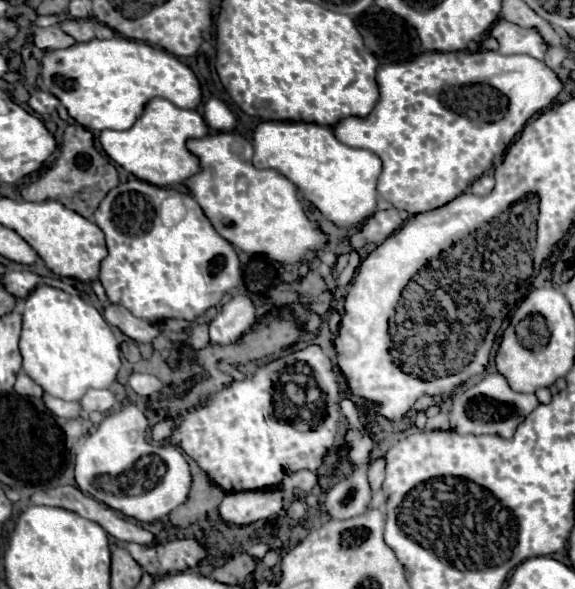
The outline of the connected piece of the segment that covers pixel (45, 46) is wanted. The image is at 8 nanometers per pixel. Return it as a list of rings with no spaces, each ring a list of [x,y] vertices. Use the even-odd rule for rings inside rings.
[[[48,26],[34,30],[34,44],[42,50],[62,50],[76,44],[76,40],[66,34],[60,26]]]

